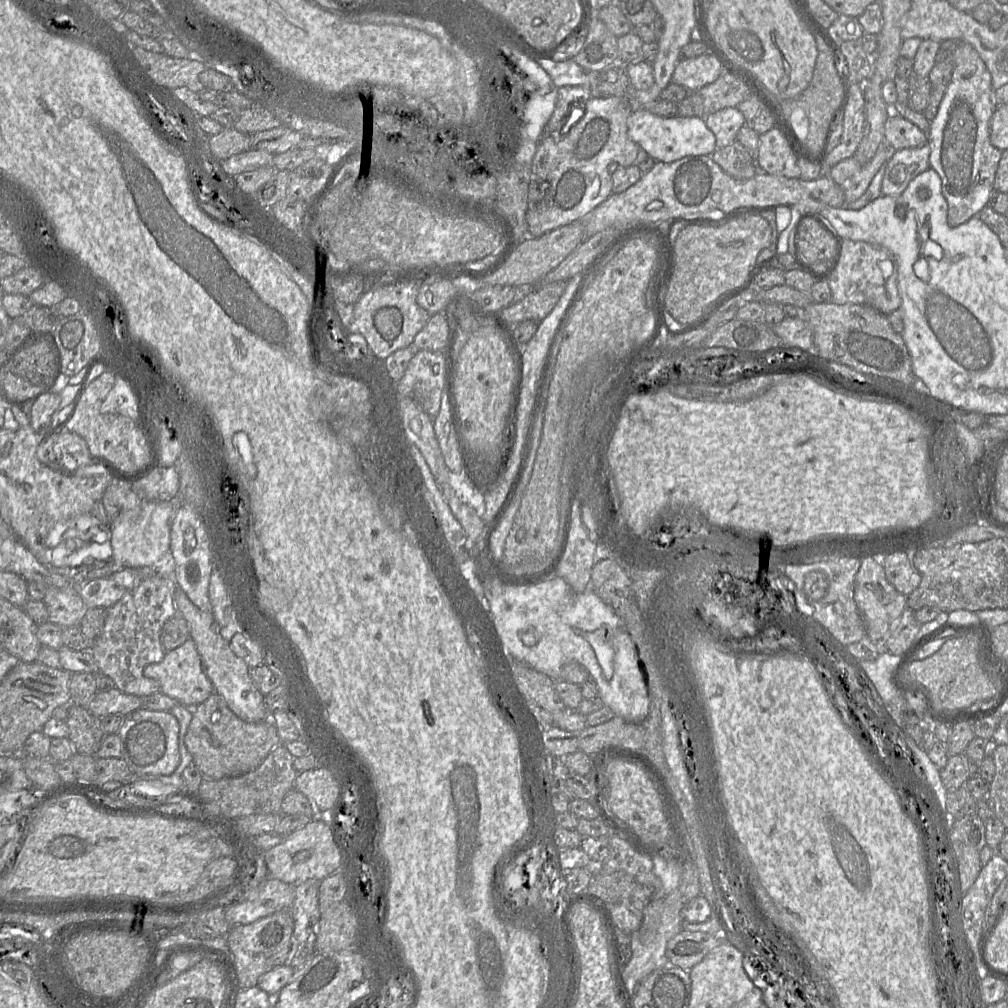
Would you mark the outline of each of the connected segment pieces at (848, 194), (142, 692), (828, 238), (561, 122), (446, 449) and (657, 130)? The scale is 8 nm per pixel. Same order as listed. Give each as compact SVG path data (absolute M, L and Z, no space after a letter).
M884 139L882 147L866 165L850 157L825 170L823 175L829 175L842 188L846 204L852 203L865 193L878 170L890 159L892 150Z
M150 574L108 608L103 632L92 647L92 653L99 673L111 678L119 691L138 697L160 692L160 684L145 677L144 669L147 665L162 661L166 654L160 636L164 624L178 614L176 588L171 577Z
M804 218L797 228L796 243L808 263L832 261L838 253L835 235L817 218Z
M563 86L558 88L554 112L543 133L560 140L585 114L585 104L591 98L587 87Z
M445 391L443 393L439 412L433 418L433 428L439 443L445 464L453 473L465 473L462 453L458 443L455 426L446 401Z
M640 109L628 117L627 127L630 138L659 162L671 163L687 156L711 156L717 149L715 135L702 117L662 117Z

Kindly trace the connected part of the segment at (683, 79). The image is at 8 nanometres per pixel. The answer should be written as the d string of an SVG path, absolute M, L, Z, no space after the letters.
M709 53L693 58L680 58L671 77L671 82L697 92L716 81L722 74L717 58Z

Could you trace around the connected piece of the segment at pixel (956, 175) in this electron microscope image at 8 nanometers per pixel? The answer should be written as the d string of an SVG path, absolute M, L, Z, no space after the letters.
M961 41L954 52L951 80L927 134L930 146L929 164L941 178L942 193L948 203L947 222L950 227L957 227L976 216L987 206L994 190L995 175L1003 152L990 142L990 120L997 107L995 89L985 63L972 45Z

